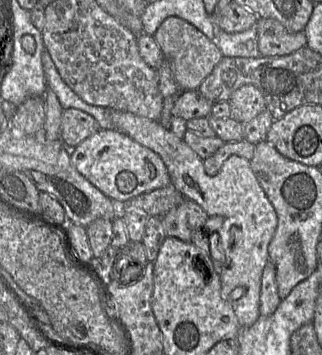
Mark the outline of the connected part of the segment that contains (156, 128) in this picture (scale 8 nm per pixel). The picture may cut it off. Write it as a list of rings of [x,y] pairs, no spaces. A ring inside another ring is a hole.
[[[110,109],[113,128],[157,153],[164,162],[171,185],[186,199],[196,202],[208,216],[221,216],[224,223],[218,233],[225,253],[223,272],[219,275],[223,298],[232,306],[241,329],[252,326],[260,317],[261,279],[269,262],[268,247],[277,225],[277,213],[259,184],[251,160],[229,157],[215,176],[205,172],[203,160],[159,121],[130,112]]]

